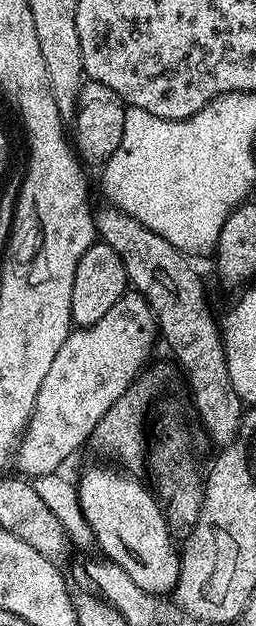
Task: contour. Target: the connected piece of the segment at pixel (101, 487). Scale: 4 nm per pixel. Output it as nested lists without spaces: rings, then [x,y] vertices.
[[[90,466],[83,472],[82,479],[77,479],[78,503],[84,512],[84,520],[88,520],[92,528],[97,549],[102,549],[101,553],[107,559],[119,565],[132,578],[133,583],[142,586],[145,592],[169,595],[178,583],[182,563],[176,544],[174,548],[175,535],[166,520],[166,511],[162,509],[149,485],[146,487],[140,479],[133,478],[130,475],[133,473],[118,470],[113,470],[110,466]]]

